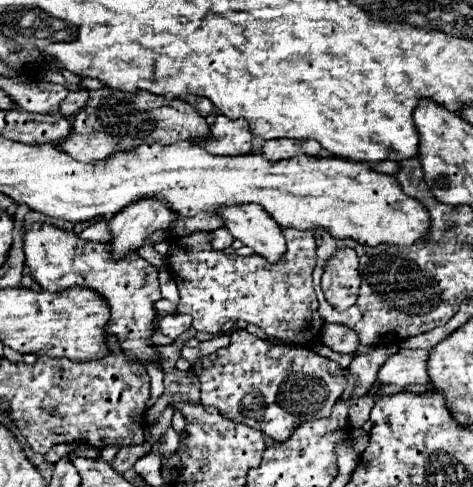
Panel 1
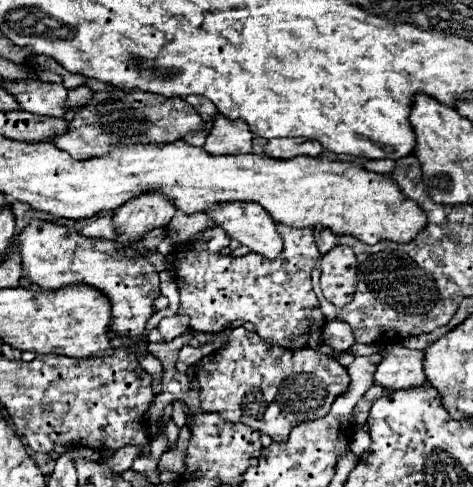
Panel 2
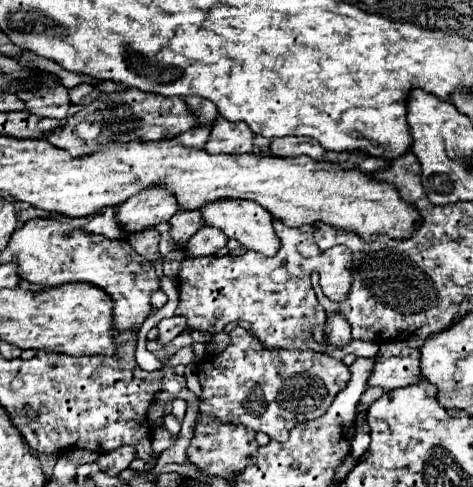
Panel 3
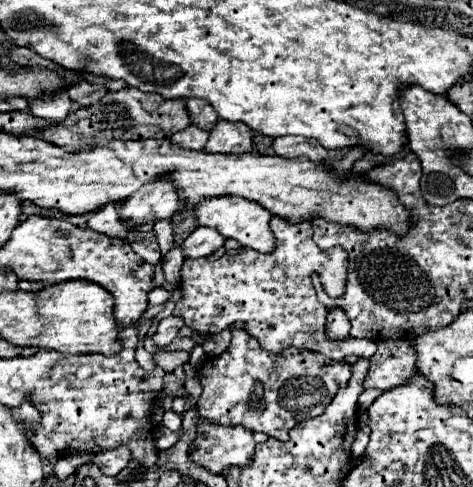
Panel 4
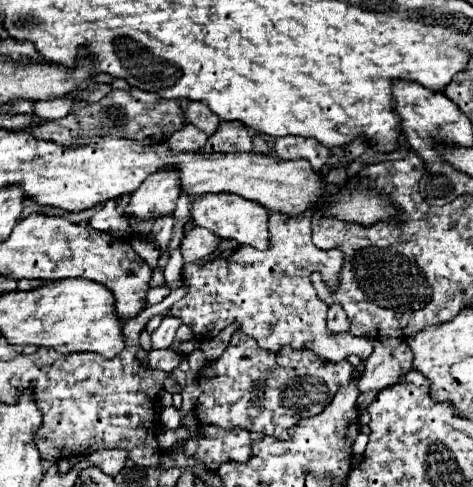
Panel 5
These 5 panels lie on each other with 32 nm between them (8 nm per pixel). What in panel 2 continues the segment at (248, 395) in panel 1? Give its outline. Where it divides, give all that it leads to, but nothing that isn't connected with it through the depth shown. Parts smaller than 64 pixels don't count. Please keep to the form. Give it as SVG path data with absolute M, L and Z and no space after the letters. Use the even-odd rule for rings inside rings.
M242 326L230 330L230 340L224 348L196 364L196 376L200 382L200 408L204 412L216 412L228 422L242 422L276 442L288 440L296 424L326 416L350 380L348 370L336 358L312 348L268 348L264 340Z

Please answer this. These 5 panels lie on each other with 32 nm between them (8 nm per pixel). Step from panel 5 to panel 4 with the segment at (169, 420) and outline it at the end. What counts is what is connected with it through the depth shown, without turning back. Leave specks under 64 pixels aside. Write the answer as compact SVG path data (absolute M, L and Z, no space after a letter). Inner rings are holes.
M164 410L164 414L162 414L162 424L164 424L168 430L176 432L176 430L180 430L180 426L182 426L182 416L176 414L174 410Z

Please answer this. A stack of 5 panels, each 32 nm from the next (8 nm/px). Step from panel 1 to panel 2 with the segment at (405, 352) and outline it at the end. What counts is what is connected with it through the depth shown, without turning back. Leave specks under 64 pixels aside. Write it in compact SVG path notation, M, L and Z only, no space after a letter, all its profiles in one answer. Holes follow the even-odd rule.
M400 342L382 346L382 360L374 372L374 384L382 388L410 388L416 384L424 384L426 376L422 370L422 350L410 350Z

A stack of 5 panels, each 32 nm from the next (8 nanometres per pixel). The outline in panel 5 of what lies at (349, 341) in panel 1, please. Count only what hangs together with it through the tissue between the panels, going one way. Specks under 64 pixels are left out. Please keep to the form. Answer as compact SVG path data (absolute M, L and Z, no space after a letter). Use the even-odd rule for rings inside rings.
M332 304L328 308L328 330L330 332L348 332L348 318L340 304Z

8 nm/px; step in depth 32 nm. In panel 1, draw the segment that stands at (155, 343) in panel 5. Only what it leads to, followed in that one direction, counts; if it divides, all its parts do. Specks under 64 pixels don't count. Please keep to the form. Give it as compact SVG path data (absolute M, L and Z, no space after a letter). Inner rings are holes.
M170 314L170 316L162 316L160 320L160 332L164 336L168 336L170 340L178 338L180 334L184 334L192 324L192 318L190 316L184 316L184 314Z

